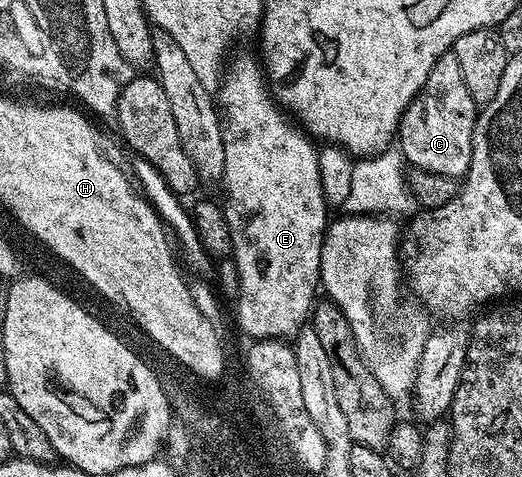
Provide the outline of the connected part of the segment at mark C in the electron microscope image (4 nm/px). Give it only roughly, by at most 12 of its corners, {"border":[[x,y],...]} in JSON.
{"border":[[441,52],[398,123],[402,158],[461,180],[479,108]]}

